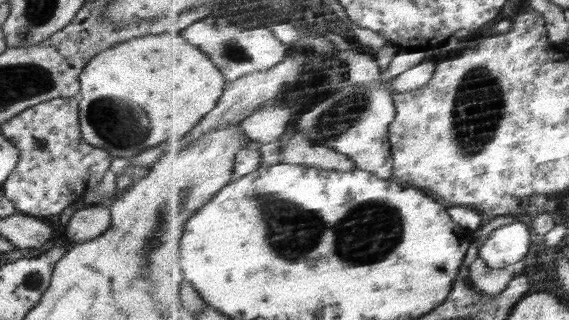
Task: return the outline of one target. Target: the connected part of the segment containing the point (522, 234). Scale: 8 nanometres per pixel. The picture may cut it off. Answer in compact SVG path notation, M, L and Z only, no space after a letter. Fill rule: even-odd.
M514 222L493 231L479 249L480 256L494 268L523 261L532 246L532 230L526 222Z

